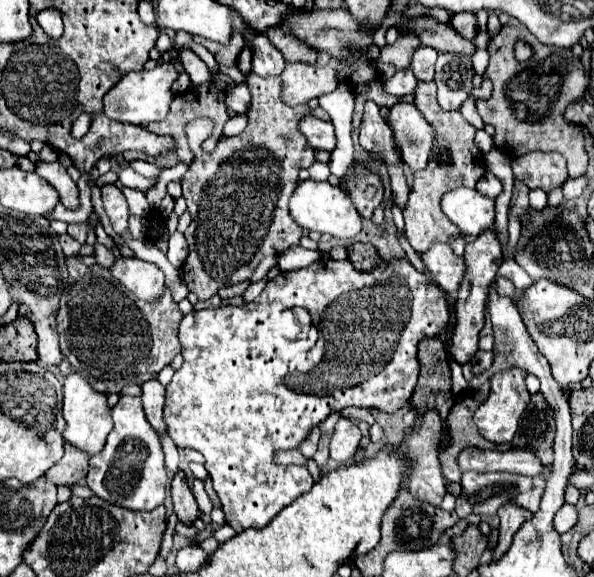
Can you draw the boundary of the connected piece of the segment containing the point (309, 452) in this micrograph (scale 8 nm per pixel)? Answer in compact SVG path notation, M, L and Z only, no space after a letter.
M313 428L311 434L299 444L299 450L301 450L301 454L303 454L305 458L311 458L311 456L315 454L315 450L317 450L317 442L319 442L319 436L321 436L319 428Z

